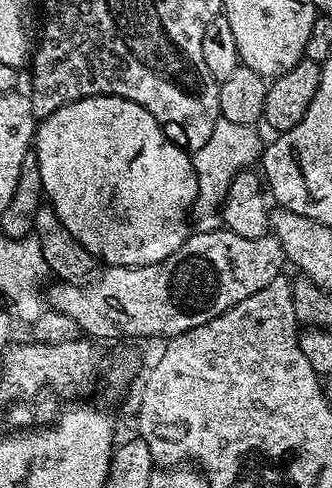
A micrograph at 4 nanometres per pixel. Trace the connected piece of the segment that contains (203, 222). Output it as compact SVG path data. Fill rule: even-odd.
M221 120L214 123L214 132L206 142L206 147L202 147L197 153L191 154L192 166L196 169L198 179L198 195L194 206L194 225L199 232L214 231L221 228L221 213L224 207L224 200L230 191L230 183L241 173L243 169L255 166L262 157L262 140L256 134L257 130L251 125L242 123L230 123Z

